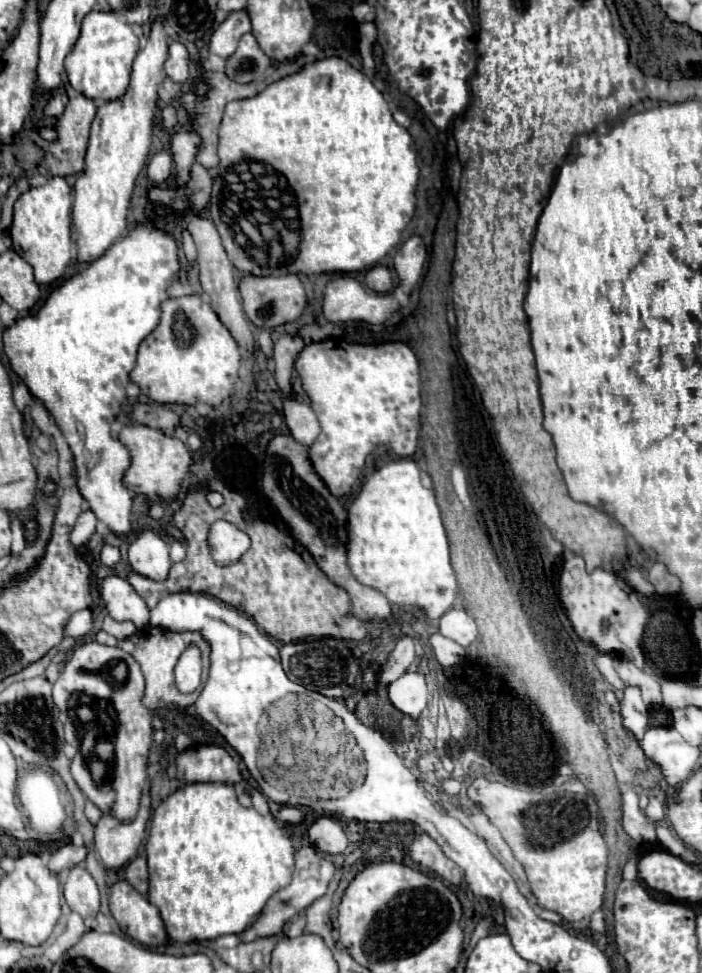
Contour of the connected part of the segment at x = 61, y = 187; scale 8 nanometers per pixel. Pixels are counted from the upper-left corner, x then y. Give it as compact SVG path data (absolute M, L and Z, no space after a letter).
M61 176L49 178L43 186L21 194L13 208L13 250L31 264L37 284L51 284L59 280L71 260L71 188Z

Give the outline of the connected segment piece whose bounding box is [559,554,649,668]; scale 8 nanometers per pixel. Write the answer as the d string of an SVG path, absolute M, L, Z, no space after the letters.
M571 554L565 560L559 584L561 602L581 640L593 642L603 652L623 652L637 668L645 666L641 640L647 628L649 614L631 586L627 586L617 574L605 572L603 568L597 568L593 574L587 574L583 558L577 554Z

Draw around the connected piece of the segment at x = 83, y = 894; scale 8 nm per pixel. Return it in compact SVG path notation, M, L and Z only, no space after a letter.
M81 866L71 868L63 884L63 890L69 908L81 914L89 928L95 928L97 926L95 916L99 914L99 890L91 874Z

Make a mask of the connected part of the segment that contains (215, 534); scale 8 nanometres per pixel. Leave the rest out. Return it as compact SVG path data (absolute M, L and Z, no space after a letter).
M217 520L209 530L211 556L219 566L229 566L239 562L239 558L249 550L249 536L227 520Z

